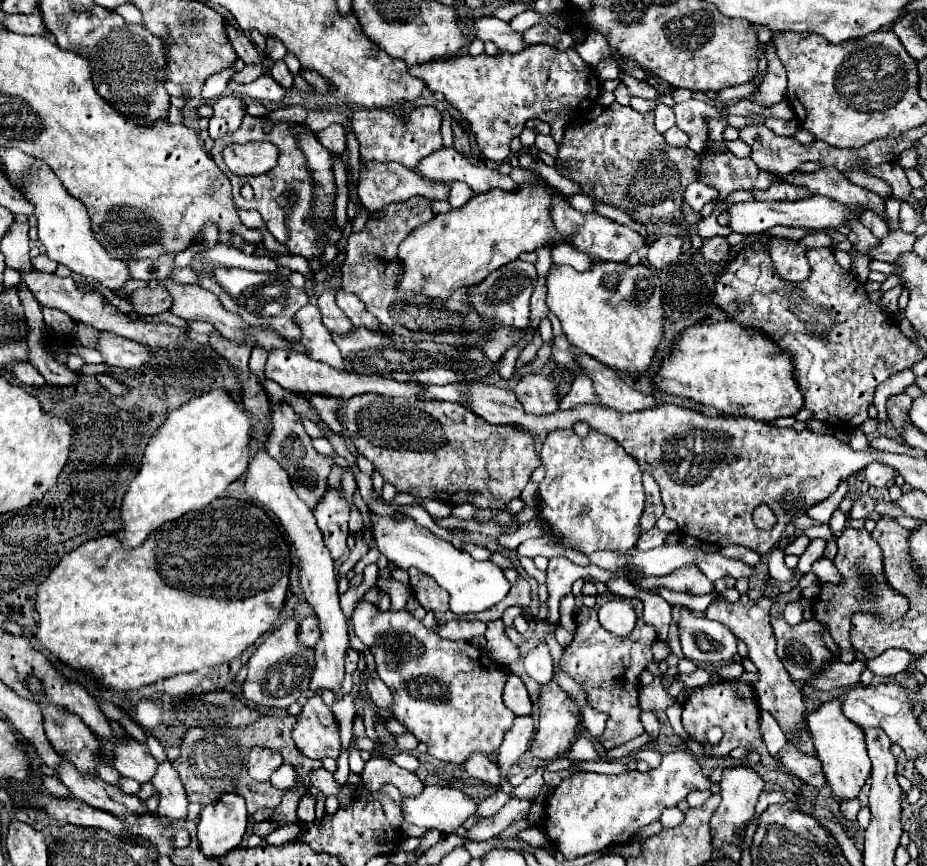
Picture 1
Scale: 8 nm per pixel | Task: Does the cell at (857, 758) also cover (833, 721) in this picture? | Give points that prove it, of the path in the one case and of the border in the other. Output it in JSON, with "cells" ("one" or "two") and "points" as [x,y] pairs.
{"cells":"one","points":[[839,742]]}

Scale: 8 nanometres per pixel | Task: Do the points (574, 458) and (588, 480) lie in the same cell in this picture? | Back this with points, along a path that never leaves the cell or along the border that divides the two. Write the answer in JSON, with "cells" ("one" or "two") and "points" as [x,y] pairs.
{"cells":"one","points":[[580,465],[590,479]]}

